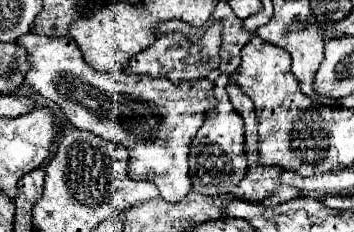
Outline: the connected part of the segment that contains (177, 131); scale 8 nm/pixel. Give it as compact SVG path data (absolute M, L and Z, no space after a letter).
M28 32L18 44L28 50L32 62L26 84L58 104L76 128L122 144L130 154L128 174L132 180L156 184L160 196L168 202L180 202L190 192L188 148L204 122L204 112L214 108L212 80L172 84L168 78L132 80L124 72L100 72L84 60L72 38L46 38Z

